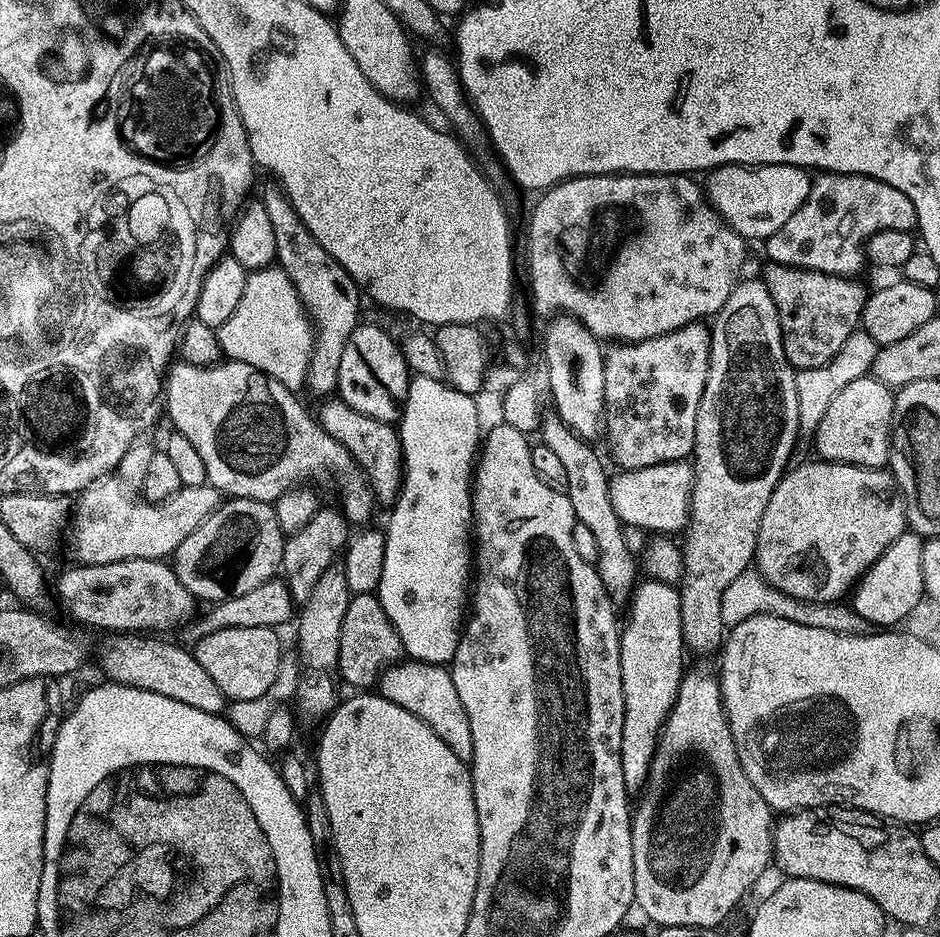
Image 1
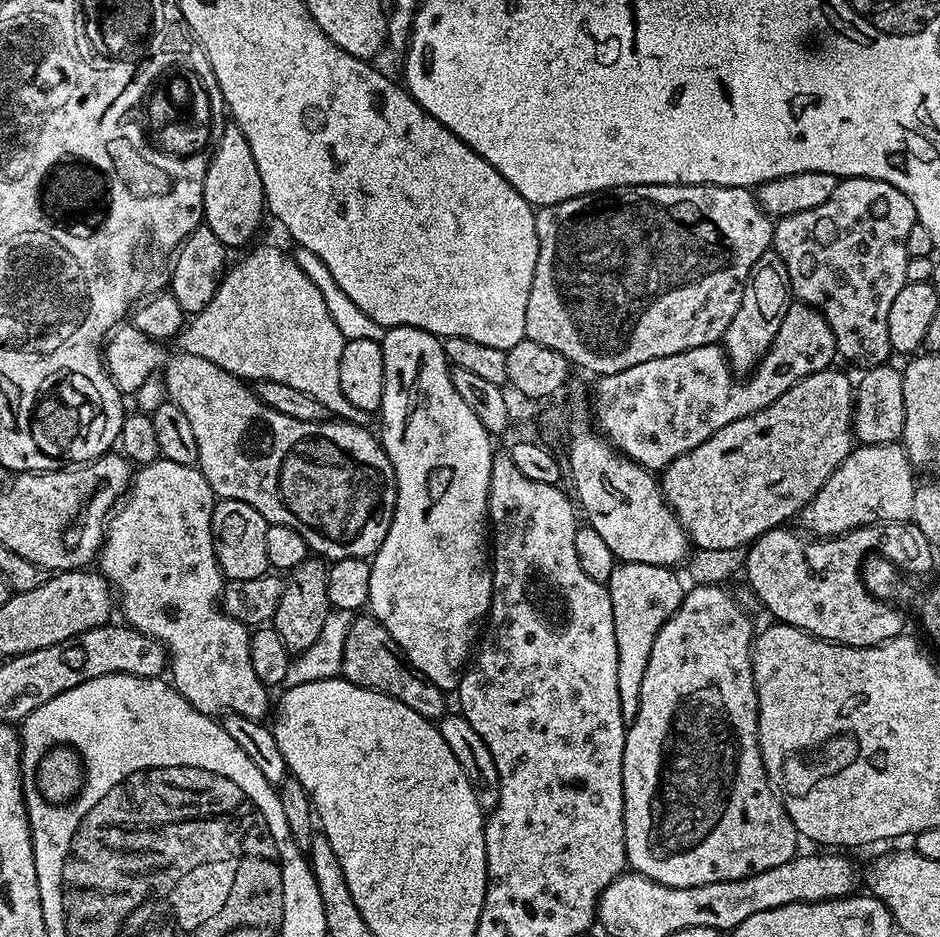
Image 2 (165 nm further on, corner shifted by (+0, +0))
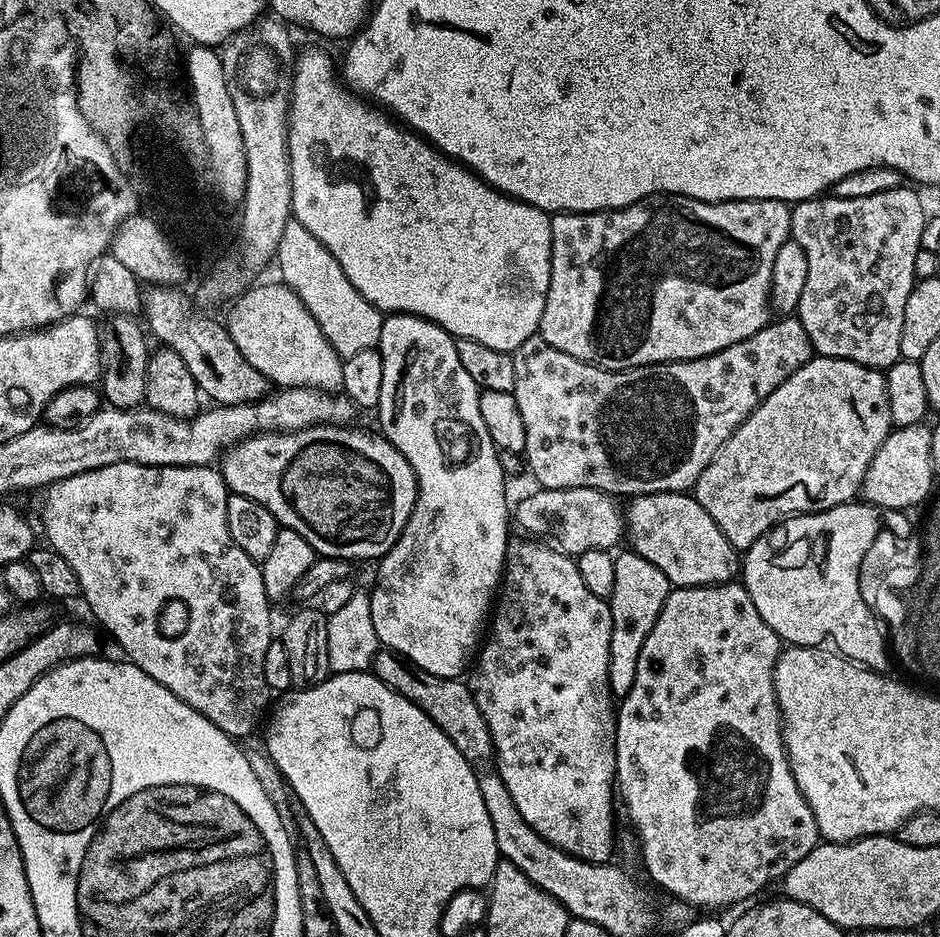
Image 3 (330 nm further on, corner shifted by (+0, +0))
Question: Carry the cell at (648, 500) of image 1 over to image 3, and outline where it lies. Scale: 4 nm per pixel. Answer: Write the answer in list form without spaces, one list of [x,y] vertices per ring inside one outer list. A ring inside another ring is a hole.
[[[813,355],[812,359],[807,360],[782,386],[778,386],[771,392],[750,415],[730,434],[730,438],[724,441],[724,445],[714,454],[710,466],[702,470],[698,478],[694,495],[696,501],[718,522],[718,530],[726,534],[726,538],[738,550],[746,550],[758,537],[770,531],[775,524],[788,519],[789,516],[803,516],[805,512],[821,512],[827,508],[833,508],[835,504],[846,504],[857,499],[858,493],[864,487],[866,470],[882,442],[892,431],[892,415],[890,414],[890,398],[886,394],[886,382],[884,381],[884,372],[879,368],[867,368],[858,362],[850,362],[842,358],[830,358],[829,356]]]

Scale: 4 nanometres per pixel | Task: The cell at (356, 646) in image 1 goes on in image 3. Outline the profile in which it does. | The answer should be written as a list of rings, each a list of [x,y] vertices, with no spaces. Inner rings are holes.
[[[381,647],[376,653],[370,671],[386,686],[390,686],[390,690],[402,694],[402,698],[414,702],[418,710],[425,712],[438,726],[438,730],[442,730],[442,734],[446,734],[446,738],[450,738],[450,742],[454,742],[454,746],[462,750],[462,754],[471,764],[480,766],[483,760],[493,759],[492,739],[486,726],[486,718],[482,718],[482,710],[478,710],[478,702],[474,702],[474,694],[463,679],[442,678],[423,672],[405,656],[385,647]]]

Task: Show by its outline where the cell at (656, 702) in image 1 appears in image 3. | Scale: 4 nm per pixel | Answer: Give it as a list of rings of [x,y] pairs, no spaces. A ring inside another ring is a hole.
[[[625,550],[619,553],[614,562],[614,590],[610,597],[612,606],[612,629],[610,630],[610,666],[608,667],[608,691],[613,697],[622,698],[630,694],[630,686],[634,686],[634,670],[638,670],[638,654],[642,654],[642,642],[654,630],[654,622],[658,622],[658,614],[666,602],[670,585],[666,574],[654,566],[654,562],[646,562],[638,553]]]

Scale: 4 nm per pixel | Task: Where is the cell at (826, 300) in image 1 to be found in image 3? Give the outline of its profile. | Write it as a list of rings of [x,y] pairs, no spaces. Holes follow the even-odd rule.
[[[788,314],[783,318],[773,319],[758,334],[750,334],[742,342],[734,346],[726,346],[726,350],[718,350],[709,356],[697,360],[681,360],[674,364],[651,364],[641,368],[627,368],[621,372],[611,372],[581,360],[575,360],[570,354],[562,354],[562,350],[554,350],[554,346],[547,344],[540,335],[531,336],[522,346],[518,346],[512,353],[514,362],[514,390],[512,397],[518,402],[518,410],[522,413],[522,422],[526,426],[526,446],[522,453],[526,461],[527,471],[537,480],[540,488],[562,490],[563,488],[593,488],[599,492],[607,492],[613,497],[631,498],[658,494],[659,492],[688,492],[695,489],[698,478],[706,466],[718,454],[724,441],[734,434],[734,430],[758,407],[775,388],[782,386],[794,374],[794,370],[801,368],[807,360],[812,359],[814,353],[812,343],[802,326],[802,322],[795,315]]]

